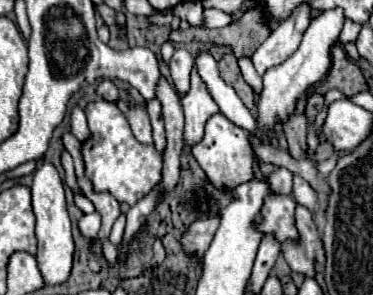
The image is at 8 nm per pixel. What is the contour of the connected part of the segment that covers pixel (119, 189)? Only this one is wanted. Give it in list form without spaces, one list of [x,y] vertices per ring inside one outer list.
[[[94,100],[94,102],[90,102],[90,104],[86,106],[86,114],[88,114],[88,124],[90,124],[90,138],[82,144],[82,158],[84,158],[84,168],[86,168],[84,174],[90,178],[90,182],[92,182],[92,186],[94,186],[96,192],[110,192],[118,202],[128,202],[130,206],[136,204],[140,198],[144,198],[144,196],[158,184],[158,180],[160,180],[160,176],[162,176],[162,156],[154,150],[152,144],[140,144],[140,142],[132,136],[132,130],[128,128],[126,118],[124,118],[124,114],[118,110],[116,104],[110,104],[110,102],[106,102],[106,100]]]

